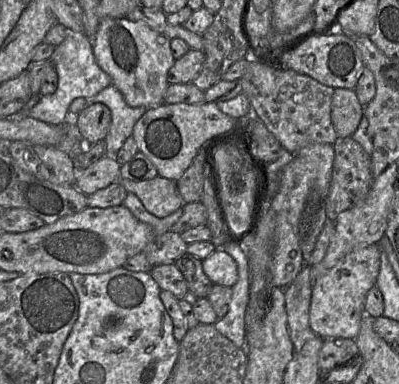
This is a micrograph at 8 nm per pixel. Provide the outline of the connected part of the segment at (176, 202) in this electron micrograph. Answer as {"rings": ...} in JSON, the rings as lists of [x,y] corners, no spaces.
{"rings":[[[158,175],[150,180],[119,178],[117,181],[128,193],[135,194],[149,213],[159,218],[172,214],[184,204],[176,181]]]}

